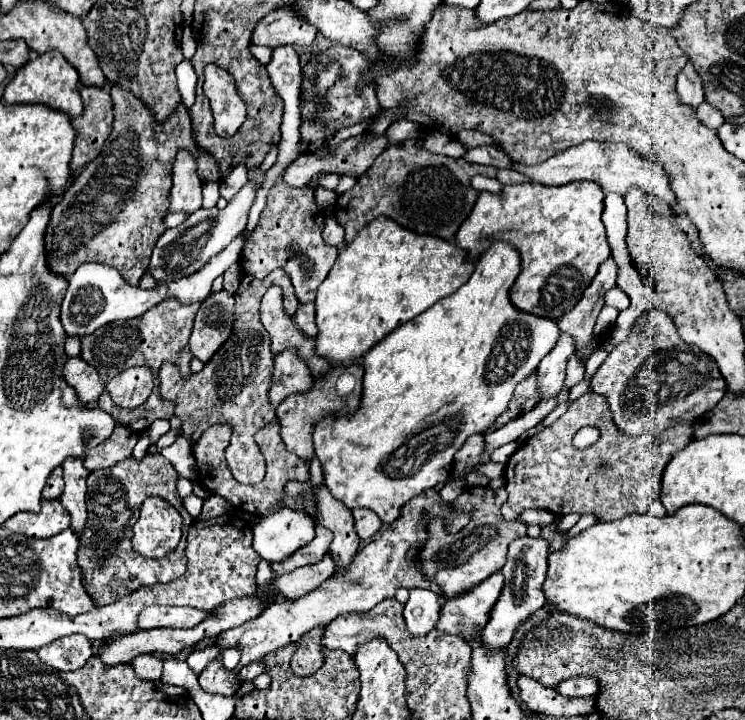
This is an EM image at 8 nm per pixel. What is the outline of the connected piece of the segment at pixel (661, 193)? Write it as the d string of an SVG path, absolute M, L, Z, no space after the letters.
M586 141L586 143L564 149L564 151L552 155L550 159L546 159L544 163L538 163L538 165L520 165L518 161L512 161L512 169L524 173L530 181L542 183L542 185L566 185L572 181L588 179L588 181L598 183L604 193L614 191L614 193L624 195L626 189L638 185L648 193L648 197L666 199L666 203L670 203L670 205L676 203L664 169L660 165L654 165L654 161L642 159L638 153L634 153L632 149L628 149L622 143Z

